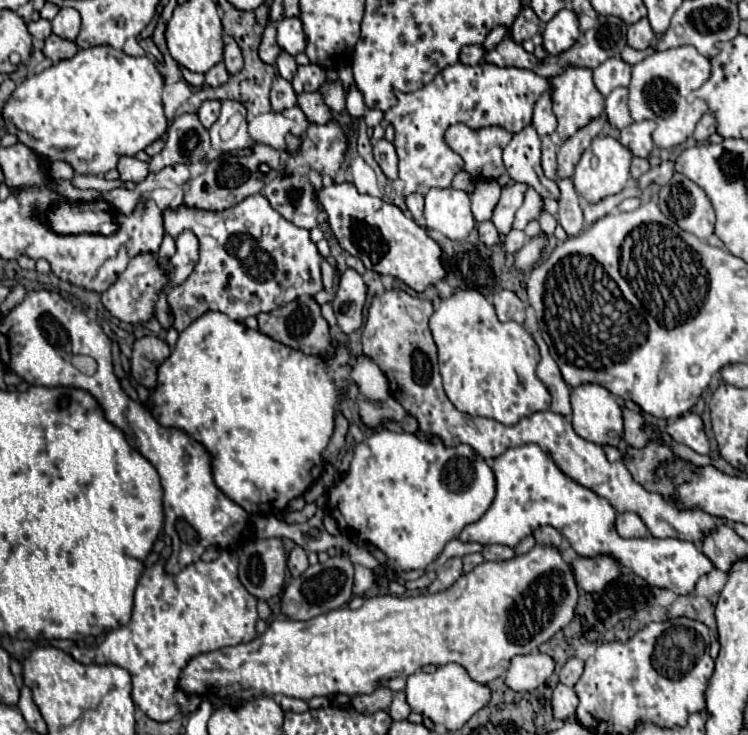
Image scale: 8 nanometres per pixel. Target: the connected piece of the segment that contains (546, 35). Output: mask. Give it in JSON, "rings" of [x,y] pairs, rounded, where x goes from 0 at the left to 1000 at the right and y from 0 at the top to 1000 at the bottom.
{"rings":[[[763,14],[745,16],[726,41],[726,63],[734,73],[750,73],[761,68],[774,52],[774,30],[771,19]]]}

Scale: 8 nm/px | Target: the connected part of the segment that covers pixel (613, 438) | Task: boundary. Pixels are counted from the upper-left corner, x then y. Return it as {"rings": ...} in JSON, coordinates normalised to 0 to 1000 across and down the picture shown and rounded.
{"rings":[[[774,522],[763,531],[766,585],[801,607],[825,607],[833,593],[830,552],[817,533],[801,522]]]}

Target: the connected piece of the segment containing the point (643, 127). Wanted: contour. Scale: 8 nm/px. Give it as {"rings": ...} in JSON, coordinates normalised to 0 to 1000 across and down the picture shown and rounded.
{"rings":[[[846,166],[844,171],[830,177],[828,193],[854,215],[865,215],[873,204],[873,190],[870,180],[876,177],[876,166]]]}

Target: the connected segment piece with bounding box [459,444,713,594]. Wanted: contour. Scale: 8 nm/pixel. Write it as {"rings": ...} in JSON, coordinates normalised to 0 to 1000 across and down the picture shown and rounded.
{"rings":[[[715,604],[675,612],[659,626],[656,637],[662,645],[662,678],[638,710],[616,721],[614,735],[619,737],[640,737],[646,743],[675,740],[689,746],[721,716],[742,716],[774,756],[793,759],[798,754],[817,754],[828,770],[841,773],[868,795],[894,800],[902,808],[924,808],[932,789],[953,776],[951,762],[926,737],[902,732],[830,732],[822,721],[822,691],[793,667],[758,650],[747,634],[737,629],[737,620]]]}

